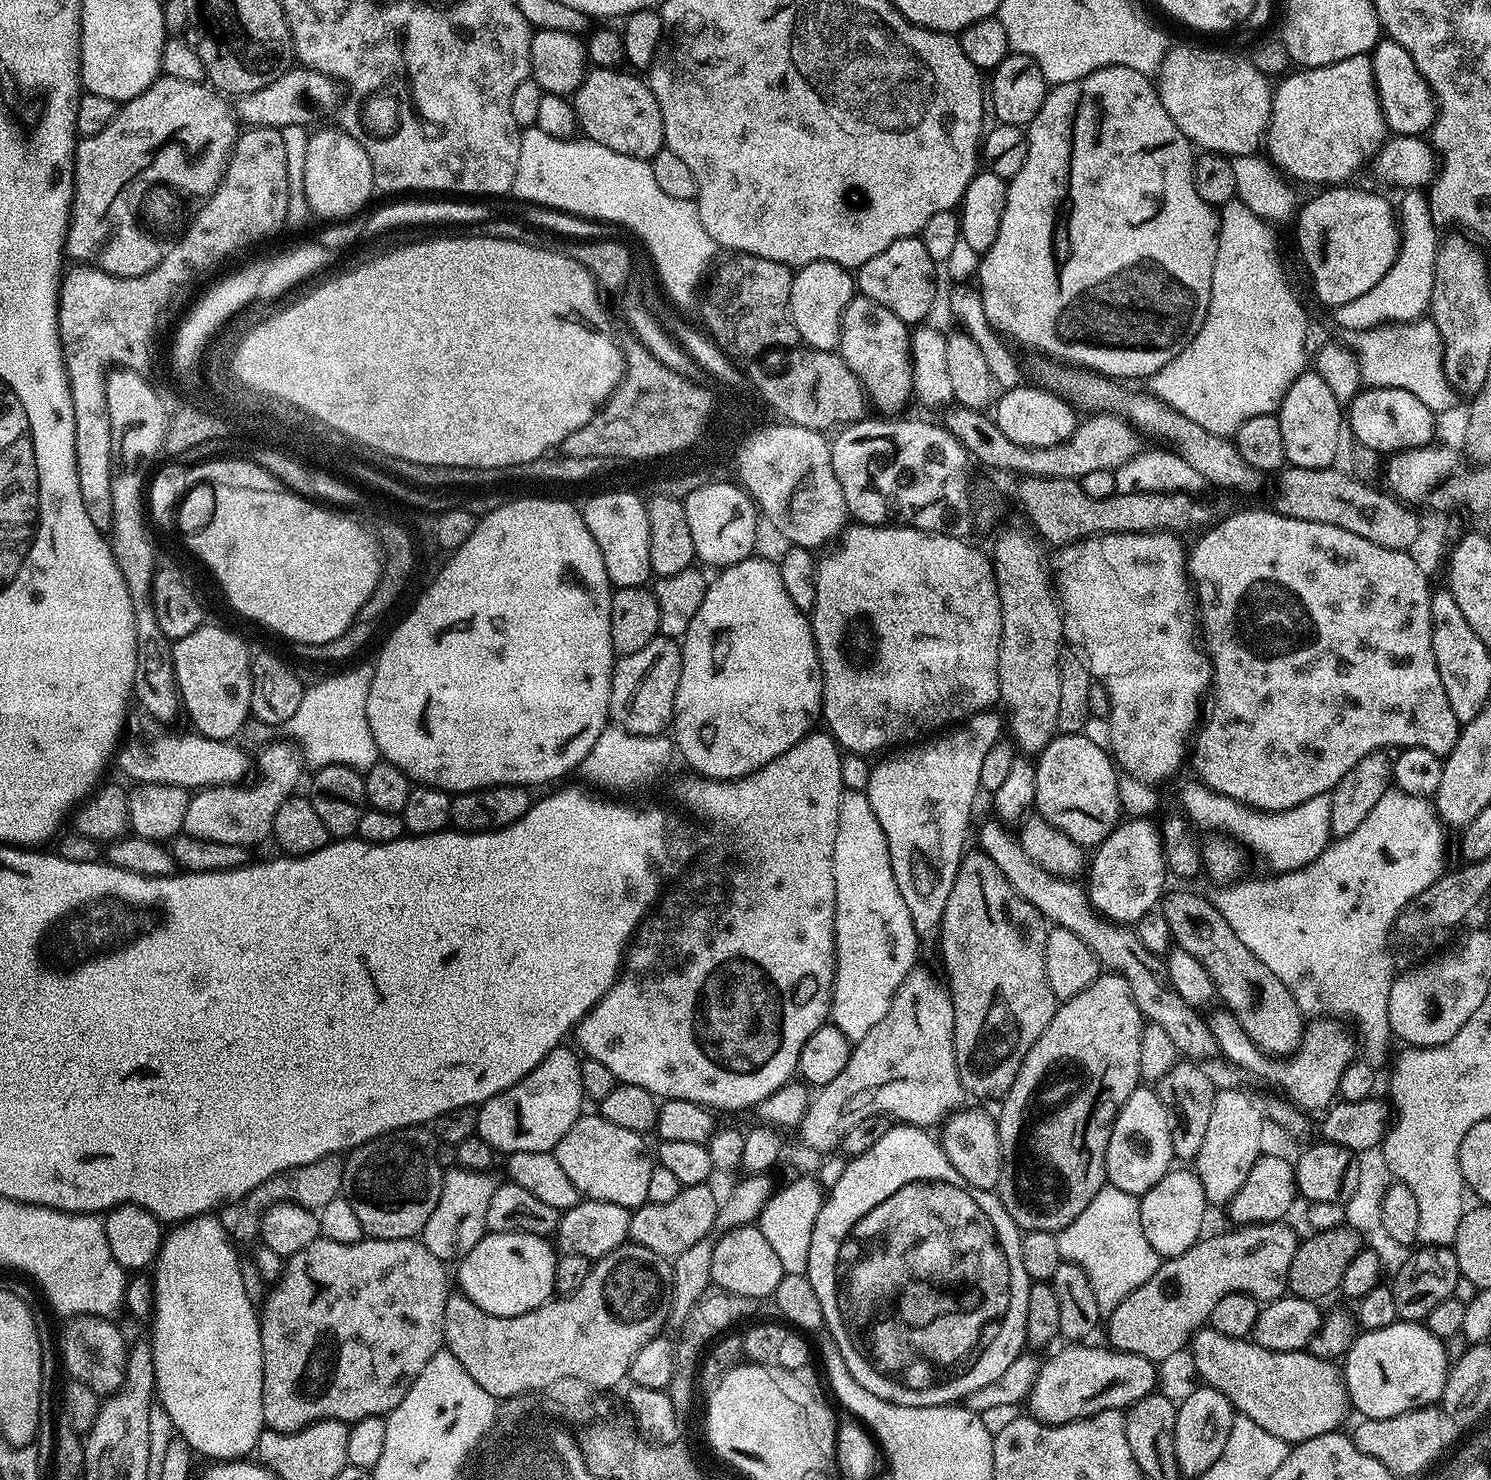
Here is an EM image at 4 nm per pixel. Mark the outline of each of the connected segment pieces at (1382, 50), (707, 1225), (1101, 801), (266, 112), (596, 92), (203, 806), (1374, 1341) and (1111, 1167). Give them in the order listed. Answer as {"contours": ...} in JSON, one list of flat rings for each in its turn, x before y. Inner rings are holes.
{"contours":[[[1384,38,1372,49,1370,55,1376,92,1380,96,1384,123,1388,125,1389,133,1423,137,1436,120,1436,102,1426,78,1422,78,1418,66,1414,66,1411,54,1402,50,1398,42]],[[708,1184,689,1188,681,1187,678,1198,670,1202,644,1204,631,1213,632,1221,628,1231,631,1243,641,1244,662,1258,674,1258,682,1250,690,1250,694,1242,709,1239,711,1228,717,1227,718,1196,711,1192]],[[1060,734,1035,761,1035,811,1081,846,1101,844,1122,816,1118,768,1105,749,1104,752,1088,734]],[[293,66,282,78,274,78,270,86,262,86,262,90,254,90,250,94,239,97,235,101,234,110,245,125,257,128,285,128,302,124,312,126,319,116,332,112,340,104,340,88,333,77,313,68]],[[597,68,585,71,584,80,574,93,576,123,587,139,598,142,618,154,651,161,665,147,662,110,647,79,640,80,631,71]],[[280,740,277,744,268,744,260,752,260,757,255,757,254,764,260,767,260,780,253,784,241,782,238,784,222,784,219,788,206,788,197,791,191,797,186,806,186,822,184,832,194,838,202,838,206,842,222,842,230,846,242,846,251,849,252,844,260,844,265,839,271,837,274,826,274,814,278,814,278,806,286,802,288,796,297,791,296,783,300,780,300,775,304,772,304,760,300,757,300,752,292,744]],[[1397,1322,1373,1332,1361,1331,1352,1344,1352,1349,1343,1357,1342,1375,1348,1388,1351,1407,1357,1408,1361,1417,1377,1420,1394,1418,1403,1412,1411,1412,1414,1408,1435,1405,1444,1395,1449,1367,1444,1341,1437,1338,1427,1326,1420,1322]],[[1138,1086,1130,1094,1130,1098,1126,1098,1112,1123,1104,1167,1107,1183,1139,1198,1149,1192,1173,1164,1172,1122,1168,1119,1166,1106,1162,1106,1155,1087]]]}

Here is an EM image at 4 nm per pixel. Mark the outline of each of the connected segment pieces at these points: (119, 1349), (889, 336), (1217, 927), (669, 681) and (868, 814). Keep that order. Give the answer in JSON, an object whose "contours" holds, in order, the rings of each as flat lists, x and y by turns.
{"contours":[[[73,1316,67,1321,64,1333,58,1336,58,1356,62,1361,62,1368,72,1375,71,1379,78,1384,90,1386,97,1396,104,1398,109,1394,119,1391,124,1385,124,1375,128,1369,129,1341,124,1341,124,1336,112,1325,113,1321,108,1318,97,1316]],[[859,294,853,295,846,306,840,323,840,347,838,354,859,377,867,395,880,406,898,408,913,395,912,391,912,345,909,325,902,323,886,306,878,306,870,298]],[[1170,892,1163,897,1162,911,1166,922,1170,922,1175,947,1192,954,1206,968,1215,984,1217,997,1224,999,1223,1007,1236,1017,1256,1048,1272,1058,1291,1057,1299,1049,1306,1027,1306,1019,1296,1005,1293,989,1283,984,1266,962,1258,962,1258,958,1242,946,1238,934,1230,930,1226,918,1218,914,1205,895]],[[657,635,642,650,634,654,620,656,612,666,612,685,610,686,610,706,608,714,611,723,617,728,639,736,659,736,669,731,674,710,674,698,678,694,678,678,682,678,682,654,680,644,673,637]],[[848,790,840,800,840,813,838,814,838,838,834,842,834,878,836,879,836,917,834,918,834,932,836,933,836,974,832,978,832,1006,830,1009,831,1023,835,1024,836,1029,842,1033,844,1039,849,1042,861,1040,890,1010,892,999,896,991,902,986,904,979,908,976,908,971,917,965,918,960,918,941,914,922,910,918,910,910,906,910,906,902,902,902,902,894,898,894,898,886,894,882,894,874,890,866,890,854,886,846,886,834,882,834,882,826,878,826,878,818,874,818,874,810,870,806,867,795]]]}

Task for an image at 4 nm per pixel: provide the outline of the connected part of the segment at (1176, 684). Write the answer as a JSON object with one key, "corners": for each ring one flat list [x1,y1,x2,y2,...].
{"corners":[[1115,532,1106,536,1089,536,1087,540,1080,540,1077,544,1059,549,1058,599,1064,613,1064,639,1069,645,1079,649,1088,665,1089,672,1099,683,1101,680,1105,690,1108,691,1108,700,1112,703,1112,748,1110,747,1110,752,1115,763,1125,773,1151,786,1156,786,1159,780,1174,775,1179,770,1180,763,1183,760,1185,763,1186,741,1202,714,1198,704,1200,695,1209,691,1212,680,1211,663,1205,649,1198,643,1198,608,1194,603,1194,594,1190,589,1190,581,1186,573,1186,548,1180,545,1180,540,1179,535,1171,532]]}

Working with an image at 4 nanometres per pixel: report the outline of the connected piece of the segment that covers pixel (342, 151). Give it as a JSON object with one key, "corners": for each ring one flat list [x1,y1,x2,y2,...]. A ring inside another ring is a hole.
{"corners":[[320,128,308,137,306,146,306,202,313,213,316,212,324,222,343,222,357,215,356,211,371,198,374,193,372,182,372,163,362,144,359,144,351,131,343,132,340,128]]}

